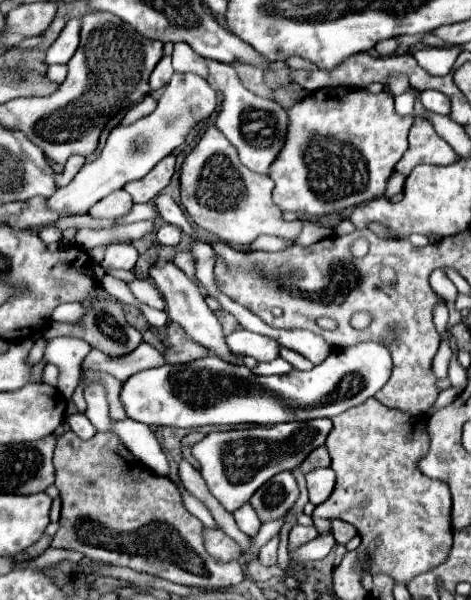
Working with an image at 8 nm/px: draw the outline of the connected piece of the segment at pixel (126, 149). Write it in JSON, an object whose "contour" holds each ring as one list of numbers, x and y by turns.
{"contour":[[175,72,169,86,165,88,165,94,159,100,159,106,153,114,145,116,143,120,137,120,131,126,117,126,111,130,105,148,97,156,97,160,87,162,81,172,73,178,73,182,65,188,59,188,51,198,51,210,69,212,69,214,81,214,87,212,95,202,111,194,113,190,123,188,127,182,143,178,161,158,171,154,175,148,179,148,187,134,203,120,211,116,211,112,217,106,217,94,207,84,207,80,197,78,195,74,179,74]]}

